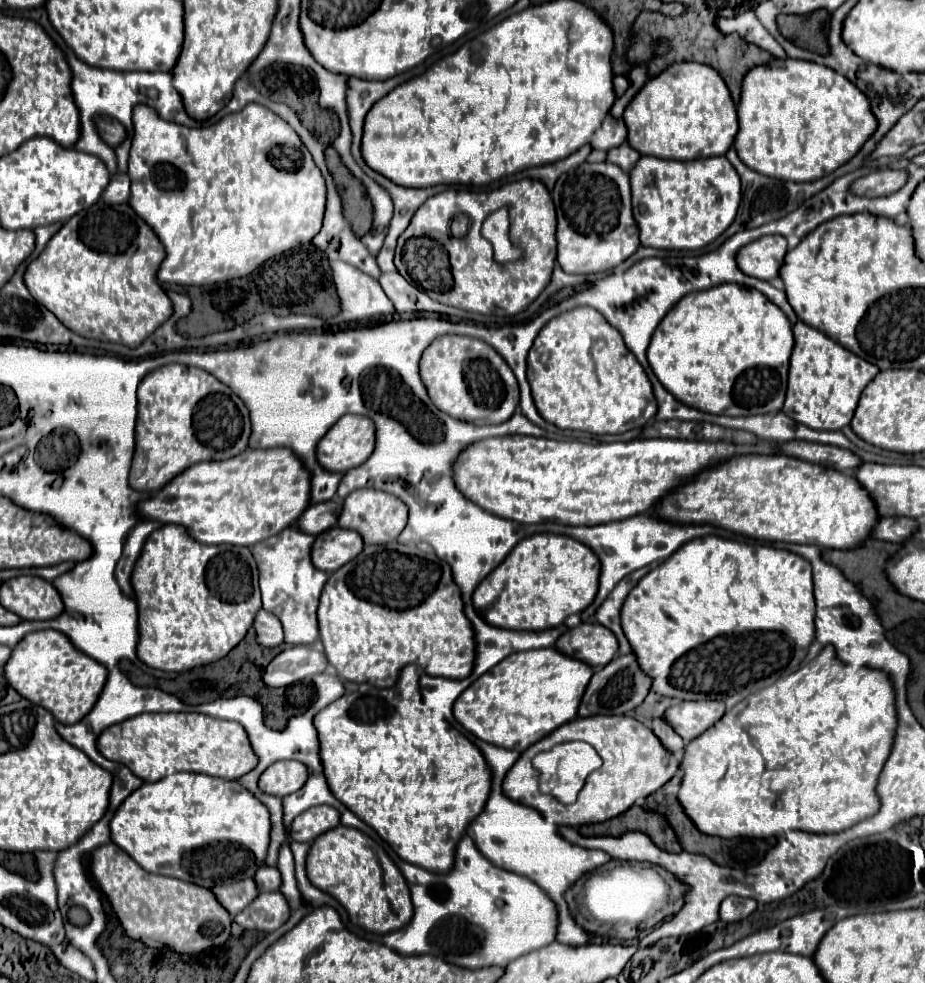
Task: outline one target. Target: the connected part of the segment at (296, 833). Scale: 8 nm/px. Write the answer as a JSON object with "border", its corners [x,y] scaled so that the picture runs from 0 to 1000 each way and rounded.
{"border":[[[338,820],[323,828],[315,838],[315,852],[321,857],[338,857],[345,848],[366,840],[369,828],[360,820]]]}

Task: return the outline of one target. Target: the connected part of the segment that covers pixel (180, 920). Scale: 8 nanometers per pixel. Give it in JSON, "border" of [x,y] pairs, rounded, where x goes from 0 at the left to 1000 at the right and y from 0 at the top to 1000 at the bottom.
{"border":[[[122,857],[101,867],[98,889],[116,909],[139,954],[152,956],[163,964],[185,964],[194,970],[215,970],[224,964],[241,962],[250,954],[250,930],[237,922],[226,903],[161,889]]]}

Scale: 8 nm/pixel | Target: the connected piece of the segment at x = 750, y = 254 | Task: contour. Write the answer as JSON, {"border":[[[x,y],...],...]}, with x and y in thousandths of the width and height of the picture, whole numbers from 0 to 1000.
{"border":[[[825,240],[797,258],[797,269],[808,281],[831,287],[842,281],[849,258],[851,244],[846,240]]]}

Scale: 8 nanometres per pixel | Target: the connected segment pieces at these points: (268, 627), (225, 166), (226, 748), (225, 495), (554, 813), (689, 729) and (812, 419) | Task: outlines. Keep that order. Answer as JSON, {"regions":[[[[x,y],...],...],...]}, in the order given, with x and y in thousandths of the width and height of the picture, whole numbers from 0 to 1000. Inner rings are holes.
{"regions":[[[[280,621],[276,627],[276,641],[278,641],[278,653],[295,659],[306,655],[306,637],[297,625],[291,625],[289,621]]],[[[150,106],[144,112],[144,126],[146,126],[146,138],[142,146],[142,157],[139,157],[139,181],[142,181],[142,201],[139,208],[148,218],[170,236],[172,244],[178,250],[181,262],[176,264],[170,283],[174,287],[185,287],[185,289],[198,289],[198,291],[222,291],[222,289],[235,289],[243,287],[250,283],[263,283],[276,277],[284,267],[289,267],[293,260],[299,260],[304,256],[317,254],[330,246],[336,246],[347,230],[349,230],[349,220],[351,220],[351,183],[343,167],[338,165],[336,155],[330,151],[321,134],[297,114],[282,106],[267,106],[261,114],[245,116],[241,122],[222,128],[222,130],[202,130],[198,126],[181,124],[176,122],[163,108]]],[[[157,724],[144,728],[111,745],[105,759],[114,771],[135,777],[155,796],[170,796],[185,785],[217,785],[243,793],[258,793],[280,775],[267,745],[258,734],[206,724]]],[[[293,456],[265,458],[263,462],[258,462],[258,466],[250,466],[245,470],[217,470],[215,474],[206,474],[206,478],[200,478],[198,482],[194,482],[194,486],[187,486],[163,509],[152,511],[150,521],[161,529],[172,529],[178,533],[198,533],[204,543],[213,547],[213,551],[274,555],[317,535],[334,515],[336,480],[317,458]]],[[[637,728],[637,730],[622,730],[617,737],[609,737],[604,743],[596,745],[591,751],[583,753],[578,759],[570,761],[561,775],[548,785],[544,796],[544,806],[561,818],[574,820],[583,824],[589,832],[598,832],[604,840],[628,840],[628,838],[643,838],[654,836],[663,830],[674,828],[684,820],[689,812],[699,812],[715,800],[719,800],[730,785],[734,783],[734,773],[715,757],[715,753],[691,732],[682,728]],[[630,753],[639,757],[652,773],[652,779],[635,791],[635,800],[628,804],[628,810],[622,818],[602,818],[597,810],[583,808],[581,792],[583,785],[576,781],[574,773],[587,765],[598,761],[606,755]]],[[[754,712],[754,714],[730,714],[719,730],[725,734],[730,745],[743,755],[760,747],[784,726],[784,716],[779,712]]],[[[866,326],[857,332],[857,340],[859,352],[855,360],[846,419],[859,429],[881,437],[909,437],[920,429],[933,395],[948,383],[950,374],[914,356],[890,338],[872,332]]]]}

